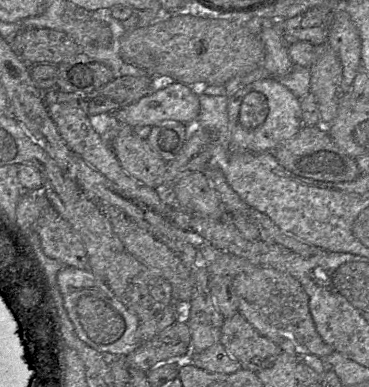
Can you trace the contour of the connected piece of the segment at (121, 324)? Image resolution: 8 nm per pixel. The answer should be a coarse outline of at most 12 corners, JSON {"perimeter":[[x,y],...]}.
{"perimeter":[[90,268],[57,275],[83,342],[109,357],[140,346],[140,319]]}

